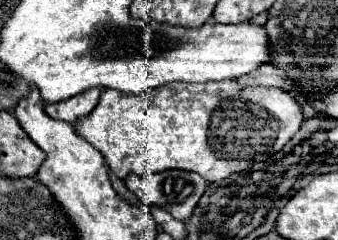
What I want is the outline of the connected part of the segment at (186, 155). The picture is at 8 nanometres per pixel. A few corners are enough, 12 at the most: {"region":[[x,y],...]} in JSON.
{"region":[[236,81],[104,89],[74,123],[126,179],[222,181],[300,129]]}

